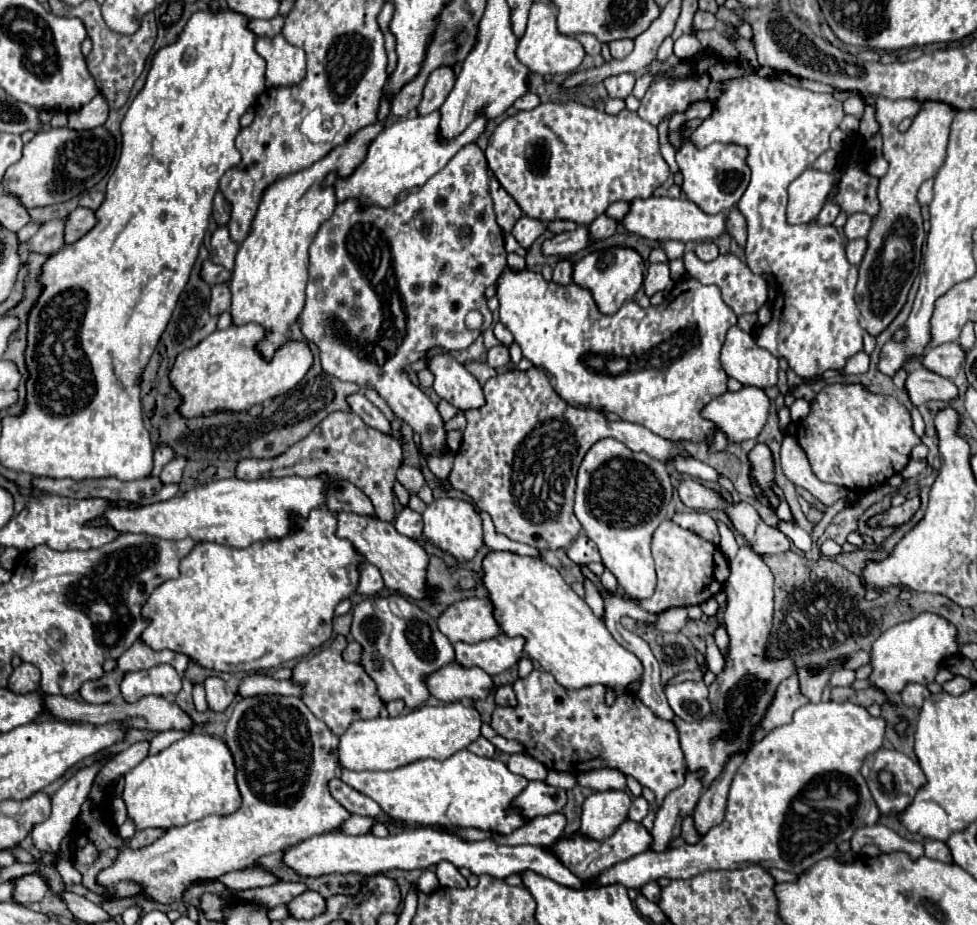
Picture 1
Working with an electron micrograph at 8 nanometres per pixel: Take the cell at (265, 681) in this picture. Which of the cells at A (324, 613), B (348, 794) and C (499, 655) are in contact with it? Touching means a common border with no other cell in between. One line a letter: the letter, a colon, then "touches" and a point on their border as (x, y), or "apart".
A: touches (258, 671)
B: apart
C: apart

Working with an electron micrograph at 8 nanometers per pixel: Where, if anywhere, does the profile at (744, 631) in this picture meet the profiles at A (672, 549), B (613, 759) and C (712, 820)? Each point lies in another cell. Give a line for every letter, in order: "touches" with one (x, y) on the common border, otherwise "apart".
A: touches (728, 575)
B: touches (679, 745)
C: touches (723, 770)

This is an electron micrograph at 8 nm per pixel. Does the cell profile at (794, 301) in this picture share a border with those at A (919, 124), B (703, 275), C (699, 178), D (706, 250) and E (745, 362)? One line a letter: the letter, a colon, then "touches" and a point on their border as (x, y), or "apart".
A: touches (856, 302)
B: touches (751, 269)
C: touches (727, 142)
D: apart
E: touches (764, 348)

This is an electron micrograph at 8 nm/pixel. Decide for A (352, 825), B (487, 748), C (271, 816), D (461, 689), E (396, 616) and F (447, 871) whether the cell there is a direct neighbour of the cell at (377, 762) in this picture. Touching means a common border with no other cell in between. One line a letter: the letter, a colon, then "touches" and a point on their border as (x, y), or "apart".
A: apart
B: touches (473, 741)
C: touches (337, 753)
D: touches (451, 702)
E: touches (415, 707)
F: apart

